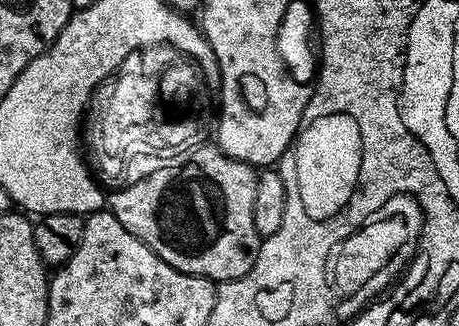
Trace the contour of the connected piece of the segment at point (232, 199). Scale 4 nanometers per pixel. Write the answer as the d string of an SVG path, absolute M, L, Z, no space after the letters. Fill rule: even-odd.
M204 143L186 159L152 168L151 173L124 184L115 194L110 194L109 211L141 243L145 243L165 263L177 271L208 277L222 283L243 277L253 267L259 254L261 238L253 227L253 198L257 196L257 169L243 161L225 155L218 144Z

